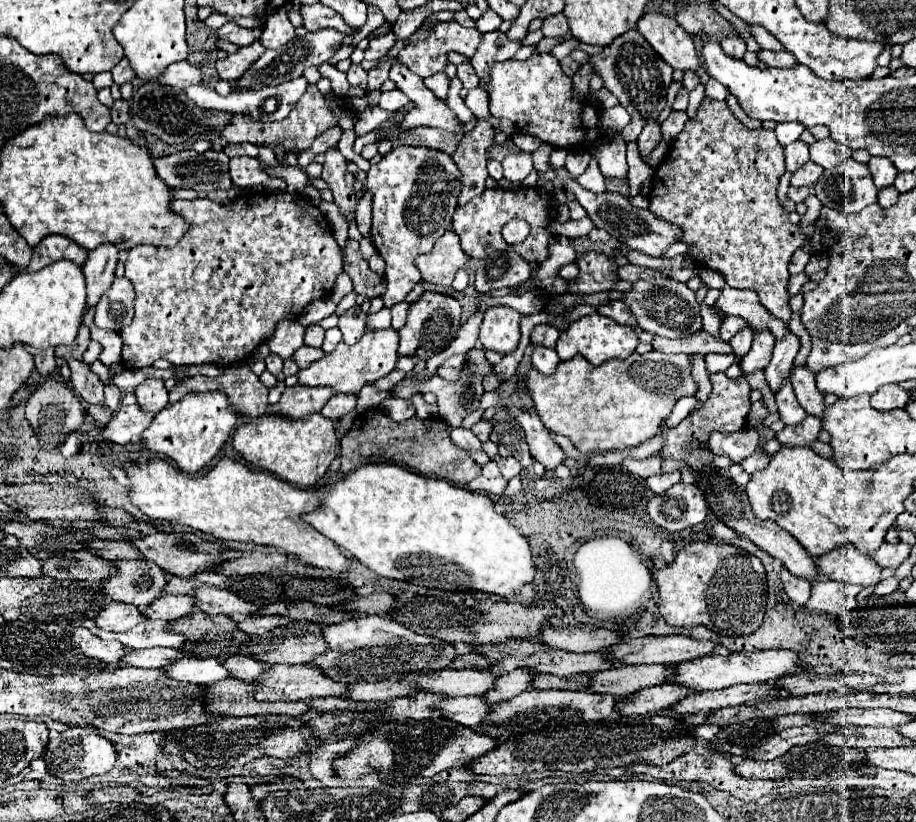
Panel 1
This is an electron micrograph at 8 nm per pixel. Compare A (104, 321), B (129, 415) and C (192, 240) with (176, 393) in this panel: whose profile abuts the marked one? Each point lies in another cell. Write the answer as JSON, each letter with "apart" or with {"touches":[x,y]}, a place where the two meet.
{"A":"apart","B":"apart","C":{"touches":[235,363]}}

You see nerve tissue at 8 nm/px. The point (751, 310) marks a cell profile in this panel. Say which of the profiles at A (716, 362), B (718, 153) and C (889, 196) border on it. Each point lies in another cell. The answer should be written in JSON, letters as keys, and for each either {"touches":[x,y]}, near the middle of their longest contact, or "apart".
{"A":"apart","B":{"touches":[759,301]},"C":"apart"}

